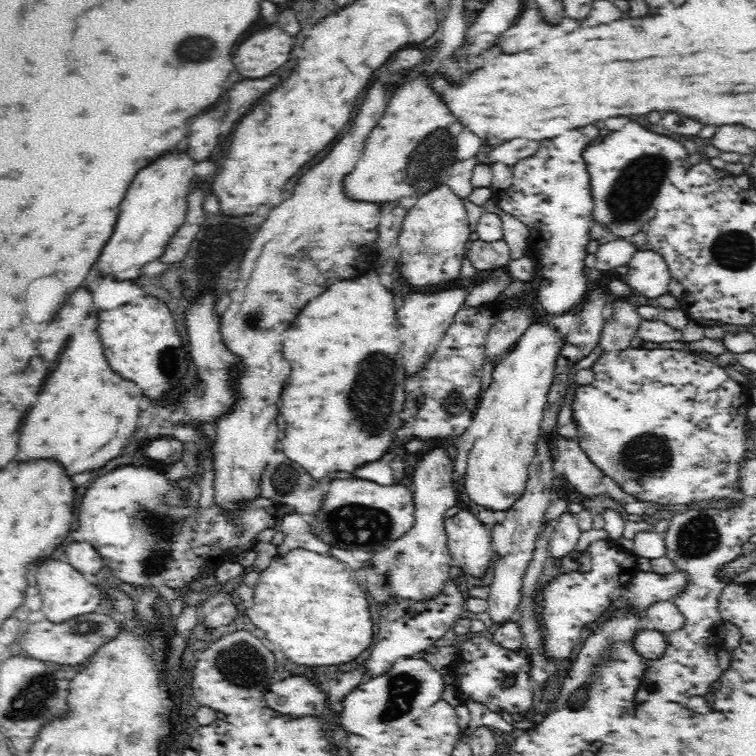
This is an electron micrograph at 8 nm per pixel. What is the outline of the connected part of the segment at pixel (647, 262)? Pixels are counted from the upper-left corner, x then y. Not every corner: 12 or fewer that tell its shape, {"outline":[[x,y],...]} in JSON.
{"outline":[[636,249],[622,278],[650,299],[668,293],[671,276],[659,254]]}

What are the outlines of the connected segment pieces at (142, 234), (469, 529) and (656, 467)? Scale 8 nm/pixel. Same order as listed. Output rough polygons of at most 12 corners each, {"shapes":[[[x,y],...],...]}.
{"shapes":[[[194,162],[134,174],[90,270],[138,278],[183,221]],[[464,508],[441,525],[452,564],[475,578],[494,550]],[[610,351],[580,448],[638,500],[734,497],[748,395],[711,358]]]}

